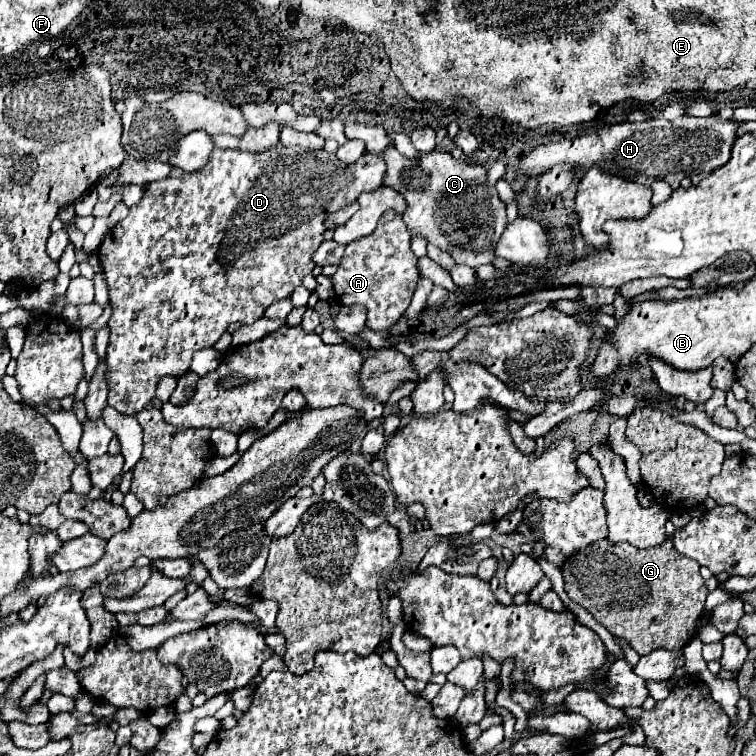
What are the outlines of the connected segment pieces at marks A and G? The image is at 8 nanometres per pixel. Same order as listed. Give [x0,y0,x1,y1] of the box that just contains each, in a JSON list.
[[332,209,420,331],[562,539,708,655]]

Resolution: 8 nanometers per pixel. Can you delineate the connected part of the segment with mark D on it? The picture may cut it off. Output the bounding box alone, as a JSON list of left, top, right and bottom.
[98,143,386,415]

